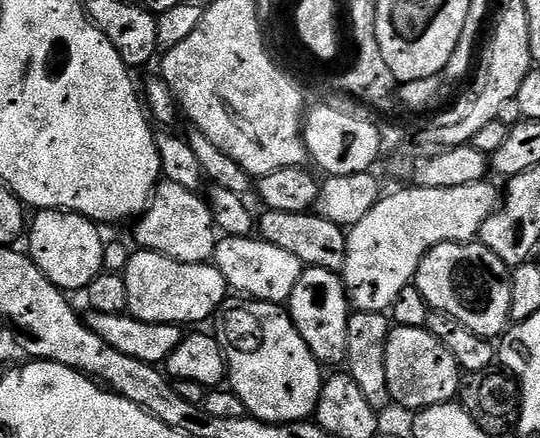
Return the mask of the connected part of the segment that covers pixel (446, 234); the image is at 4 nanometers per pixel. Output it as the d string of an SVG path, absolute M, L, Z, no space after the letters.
M490 182L474 183L473 185L457 185L457 189L429 189L428 187L404 186L404 191L395 191L392 195L384 194L347 231L347 248L343 261L341 278L347 290L348 304L355 311L390 312L393 301L401 289L412 286L419 262L442 243L465 243L478 236L479 229L497 206L497 191L490 187Z

